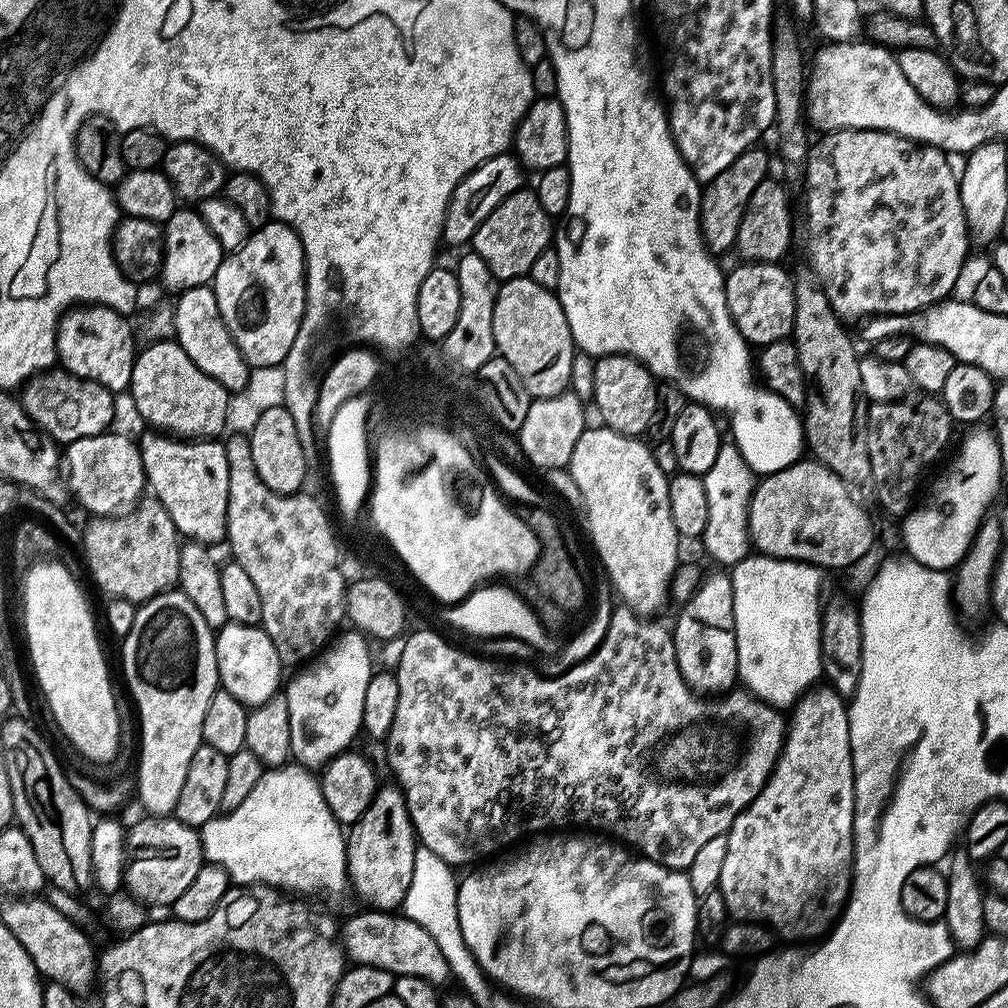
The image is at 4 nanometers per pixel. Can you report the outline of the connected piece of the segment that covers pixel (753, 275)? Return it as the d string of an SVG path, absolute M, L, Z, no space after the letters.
M740 262L733 272L724 277L724 289L728 309L738 330L752 346L773 344L791 337L794 326L794 286L793 277L779 263Z

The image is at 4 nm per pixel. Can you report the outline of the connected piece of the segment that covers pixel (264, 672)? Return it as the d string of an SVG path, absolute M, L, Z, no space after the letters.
M229 622L215 633L215 637L220 688L223 691L234 694L234 698L238 698L238 702L245 706L266 702L281 691L282 665L278 658L278 650L274 650L274 642L265 634L263 627Z

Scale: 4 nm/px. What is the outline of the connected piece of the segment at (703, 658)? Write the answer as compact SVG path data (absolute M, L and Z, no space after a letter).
M727 571L712 572L701 579L696 593L679 605L676 628L671 629L678 670L697 694L723 694L738 680L738 646L734 622L734 590Z

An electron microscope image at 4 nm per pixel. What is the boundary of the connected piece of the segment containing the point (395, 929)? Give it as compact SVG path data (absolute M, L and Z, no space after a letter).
M364 910L341 925L341 945L347 959L357 964L378 965L393 976L426 978L437 988L451 979L451 972L442 950L429 931L408 917L386 910Z

